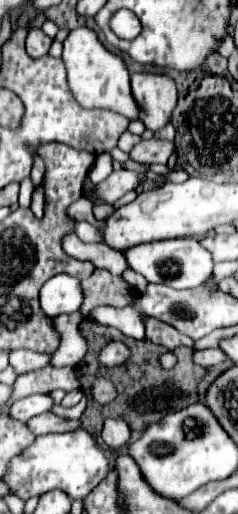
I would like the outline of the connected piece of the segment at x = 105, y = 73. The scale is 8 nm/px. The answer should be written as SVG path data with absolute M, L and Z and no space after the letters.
M89 27L73 29L67 35L67 39L63 41L63 61L65 61L65 67L67 67L69 87L75 95L75 99L83 107L113 109L115 113L121 113L129 119L139 119L139 113L135 111L135 99L131 99L127 67L117 55L109 53L99 43L95 31L91 31Z

